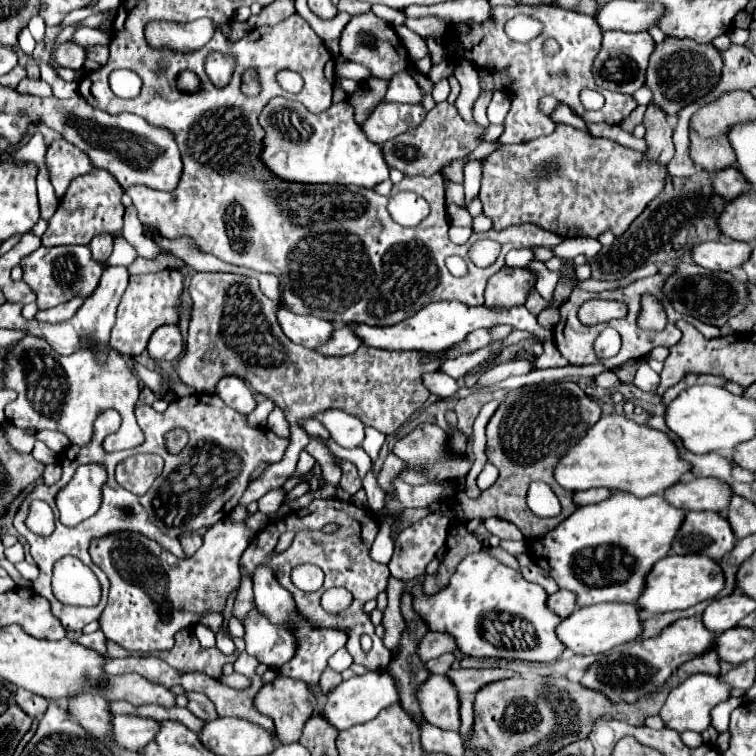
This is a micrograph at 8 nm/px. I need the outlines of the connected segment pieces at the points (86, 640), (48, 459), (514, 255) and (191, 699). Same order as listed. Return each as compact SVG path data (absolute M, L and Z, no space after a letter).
M98 629L96 633L78 637L74 643L80 643L82 647L92 647L92 651L100 651L100 655L108 655L108 653L106 653L106 647L100 643L100 637L102 637L102 631Z
M36 441L32 455L34 455L34 459L36 459L36 461L40 461L40 463L44 463L44 465L56 463L56 453L54 453L54 451L50 451L42 441Z
M516 249L516 251L510 251L510 253L506 255L506 265L518 265L518 267L526 267L530 259L534 259L530 249Z
M188 693L188 709L204 721L212 721L218 717L214 703L202 693Z

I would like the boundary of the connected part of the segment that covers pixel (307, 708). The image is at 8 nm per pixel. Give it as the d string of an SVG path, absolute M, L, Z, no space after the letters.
M278 675L272 683L264 685L256 693L256 711L262 711L262 715L268 715L274 721L276 737L278 737L280 743L294 743L294 741L298 741L300 735L302 735L302 727L312 717L314 709L316 709L316 699L308 691L306 683L298 681L298 679L284 677L284 675Z

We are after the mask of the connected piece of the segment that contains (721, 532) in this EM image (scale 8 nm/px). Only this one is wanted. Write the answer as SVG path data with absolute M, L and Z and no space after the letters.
M688 511L670 553L702 553L710 559L720 559L732 551L734 543L736 537L722 513Z

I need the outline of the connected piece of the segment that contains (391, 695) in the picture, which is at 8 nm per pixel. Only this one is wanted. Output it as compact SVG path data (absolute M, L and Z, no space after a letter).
M370 671L366 675L342 681L336 689L326 693L326 701L316 709L316 713L320 713L334 729L344 731L348 727L374 719L382 709L386 709L396 701L398 701L398 691L392 677L386 671Z

